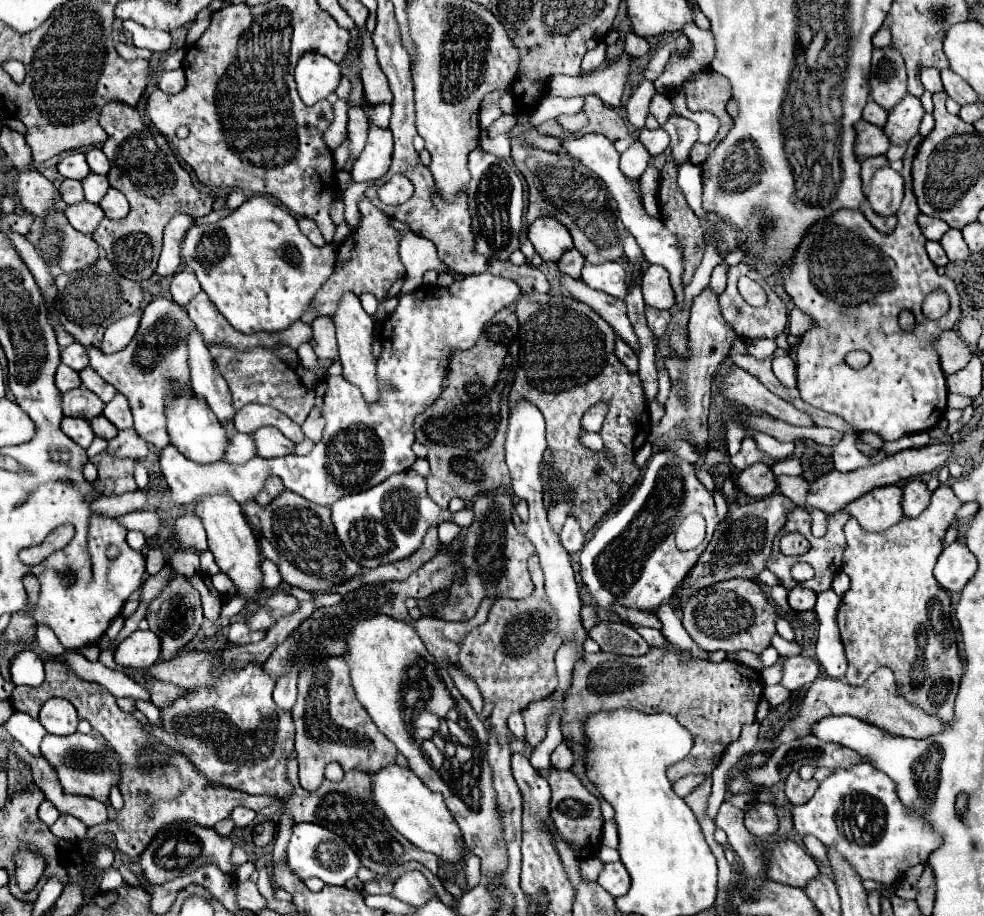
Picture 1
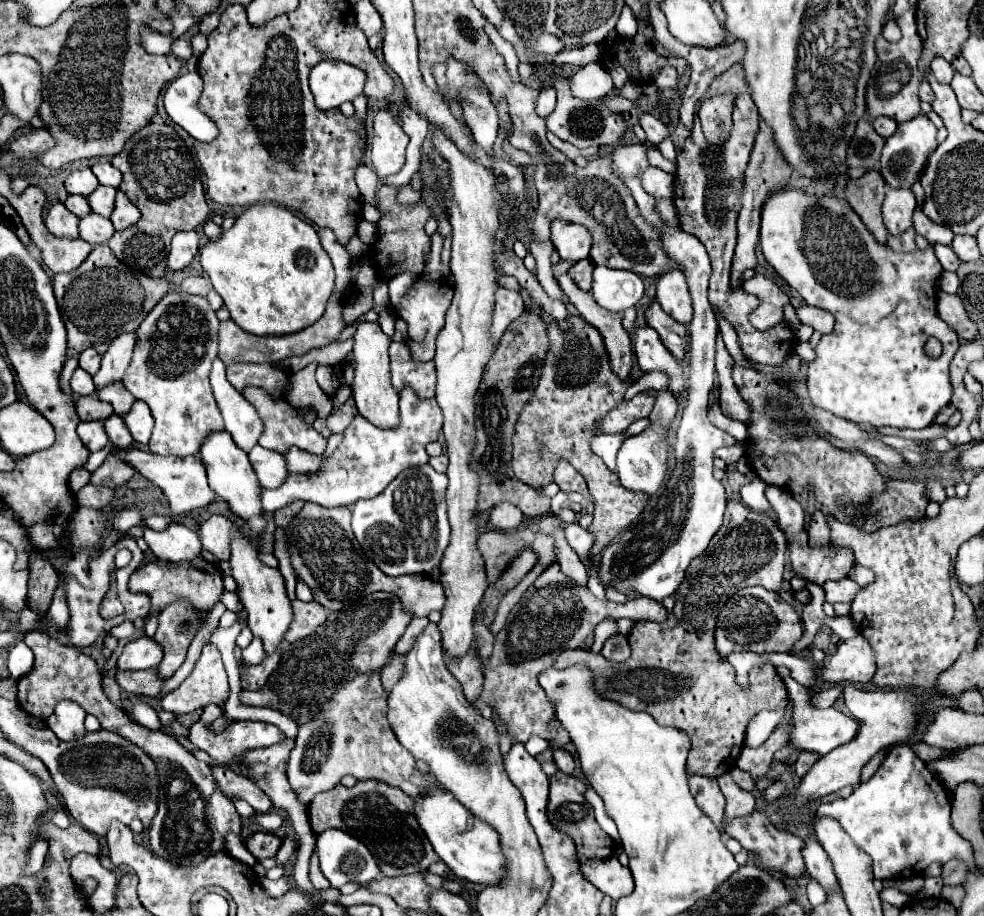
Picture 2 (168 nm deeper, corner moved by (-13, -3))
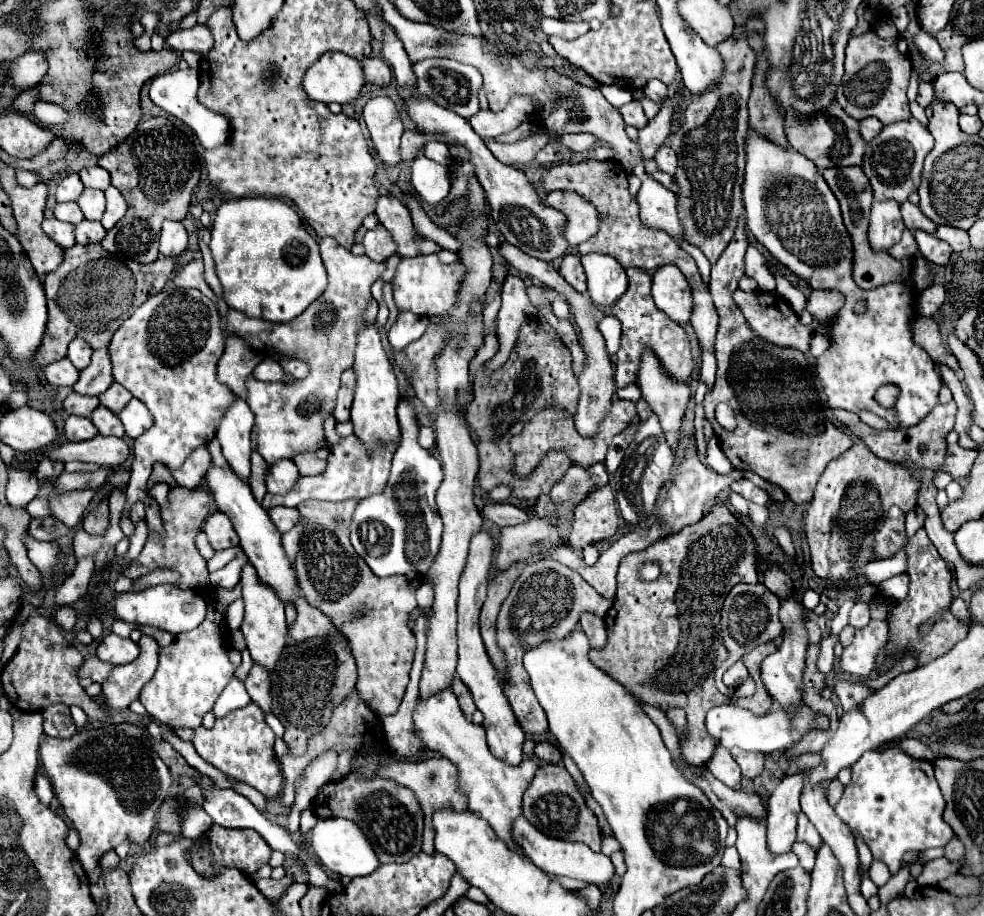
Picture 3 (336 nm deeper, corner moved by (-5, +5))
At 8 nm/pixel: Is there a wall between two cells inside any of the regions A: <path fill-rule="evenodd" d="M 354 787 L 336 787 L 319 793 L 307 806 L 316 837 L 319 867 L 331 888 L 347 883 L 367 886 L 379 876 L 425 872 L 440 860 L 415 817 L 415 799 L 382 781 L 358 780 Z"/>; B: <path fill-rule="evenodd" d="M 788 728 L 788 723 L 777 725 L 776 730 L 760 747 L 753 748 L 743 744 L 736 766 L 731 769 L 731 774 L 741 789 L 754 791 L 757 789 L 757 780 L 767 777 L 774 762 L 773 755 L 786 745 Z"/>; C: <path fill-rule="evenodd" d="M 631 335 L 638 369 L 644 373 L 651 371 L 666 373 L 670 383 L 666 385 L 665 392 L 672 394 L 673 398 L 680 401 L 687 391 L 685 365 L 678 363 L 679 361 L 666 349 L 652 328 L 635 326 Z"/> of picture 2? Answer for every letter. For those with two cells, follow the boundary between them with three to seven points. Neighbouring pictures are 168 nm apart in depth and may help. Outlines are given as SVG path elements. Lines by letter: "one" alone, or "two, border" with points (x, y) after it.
A: two, border (317, 834), (329, 827), (340, 828), (348, 832), (371, 852), (377, 862), (381, 875)
B: two, border (735, 767), (737, 766), (746, 771), (756, 780)
C: one

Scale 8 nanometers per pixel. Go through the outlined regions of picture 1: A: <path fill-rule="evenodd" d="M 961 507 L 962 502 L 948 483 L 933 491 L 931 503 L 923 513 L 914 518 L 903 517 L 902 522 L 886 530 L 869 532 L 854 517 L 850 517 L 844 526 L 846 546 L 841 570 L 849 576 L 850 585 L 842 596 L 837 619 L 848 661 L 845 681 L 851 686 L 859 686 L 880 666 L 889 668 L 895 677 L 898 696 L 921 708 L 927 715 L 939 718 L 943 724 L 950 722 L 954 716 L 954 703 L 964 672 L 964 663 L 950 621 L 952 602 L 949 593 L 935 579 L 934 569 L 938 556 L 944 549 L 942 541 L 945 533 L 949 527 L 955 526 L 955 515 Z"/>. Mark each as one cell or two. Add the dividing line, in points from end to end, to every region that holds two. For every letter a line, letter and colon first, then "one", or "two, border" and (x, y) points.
A: one

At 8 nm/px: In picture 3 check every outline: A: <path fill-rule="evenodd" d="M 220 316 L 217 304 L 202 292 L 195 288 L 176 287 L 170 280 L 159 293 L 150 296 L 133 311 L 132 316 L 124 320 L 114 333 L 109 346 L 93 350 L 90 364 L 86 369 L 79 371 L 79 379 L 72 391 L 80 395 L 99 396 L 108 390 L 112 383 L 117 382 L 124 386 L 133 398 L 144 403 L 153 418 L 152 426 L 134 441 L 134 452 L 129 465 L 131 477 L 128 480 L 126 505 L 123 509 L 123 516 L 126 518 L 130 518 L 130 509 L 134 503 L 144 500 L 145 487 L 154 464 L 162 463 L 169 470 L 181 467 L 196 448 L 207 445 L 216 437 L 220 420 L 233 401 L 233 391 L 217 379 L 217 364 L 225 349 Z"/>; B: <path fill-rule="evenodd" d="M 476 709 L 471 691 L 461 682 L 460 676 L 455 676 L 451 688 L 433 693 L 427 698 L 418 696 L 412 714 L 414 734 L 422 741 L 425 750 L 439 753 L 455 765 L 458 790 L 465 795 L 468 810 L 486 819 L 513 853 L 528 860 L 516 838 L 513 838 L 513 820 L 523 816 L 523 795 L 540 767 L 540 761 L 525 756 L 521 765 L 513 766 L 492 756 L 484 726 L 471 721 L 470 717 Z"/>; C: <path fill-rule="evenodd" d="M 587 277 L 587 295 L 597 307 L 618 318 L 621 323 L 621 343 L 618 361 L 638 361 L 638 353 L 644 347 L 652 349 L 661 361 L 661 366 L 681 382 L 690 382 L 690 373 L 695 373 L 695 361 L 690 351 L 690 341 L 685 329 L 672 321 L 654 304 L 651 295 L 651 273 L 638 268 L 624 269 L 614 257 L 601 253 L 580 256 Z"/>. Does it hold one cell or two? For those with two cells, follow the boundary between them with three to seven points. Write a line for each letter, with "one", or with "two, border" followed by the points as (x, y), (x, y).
A: two, border (109, 346), (108, 353), (114, 382)
B: two, border (451, 687), (461, 710), (469, 717)
C: two, border (626, 269), (627, 288), (613, 305), (606, 309)

